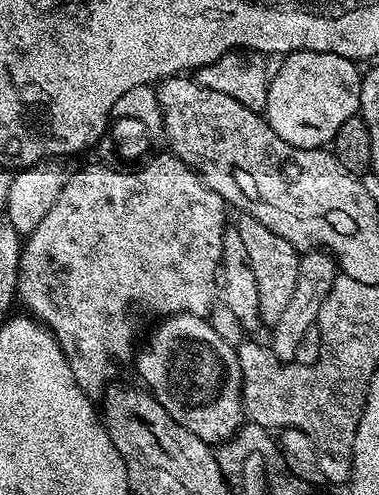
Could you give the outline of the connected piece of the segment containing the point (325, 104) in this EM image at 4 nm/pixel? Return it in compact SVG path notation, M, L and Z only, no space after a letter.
M293 51L279 60L280 68L275 68L274 74L268 81L268 100L263 114L268 121L268 127L295 147L314 149L327 148L332 138L346 125L346 121L357 118L360 109L360 80L362 71L353 60L321 51Z

